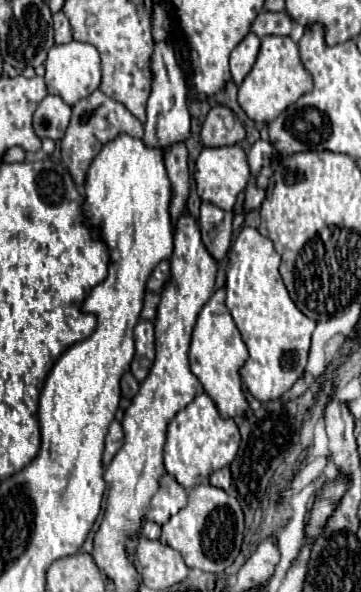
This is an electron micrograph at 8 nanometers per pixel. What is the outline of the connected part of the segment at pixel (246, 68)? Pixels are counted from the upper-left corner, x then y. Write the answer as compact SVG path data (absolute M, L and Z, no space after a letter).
M248 34L230 54L230 76L236 86L242 84L244 76L252 70L256 56L260 48L260 38L254 34Z

